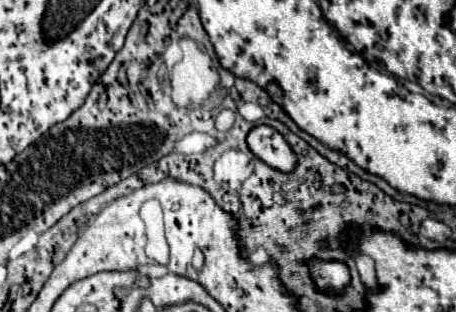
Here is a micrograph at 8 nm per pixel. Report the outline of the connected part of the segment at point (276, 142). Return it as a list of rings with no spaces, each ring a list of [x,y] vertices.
[[[253,126],[247,134],[247,146],[259,160],[271,168],[277,168],[279,172],[293,172],[297,166],[295,152],[287,140],[271,126]]]

